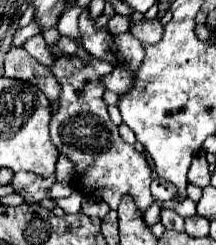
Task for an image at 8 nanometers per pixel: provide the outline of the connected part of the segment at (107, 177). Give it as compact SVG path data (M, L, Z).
M55 59L53 73L61 83L59 95L59 111L51 119L51 141L55 147L65 153L75 163L75 189L83 193L89 191L93 197L109 203L111 209L119 207L123 195L131 195L137 209L141 213L153 205L151 195L151 171L141 153L135 151L133 145L125 143L117 131L117 125L109 119L107 105L103 103L101 77L111 73L113 67L107 61L91 59L91 63L83 63L81 59Z

